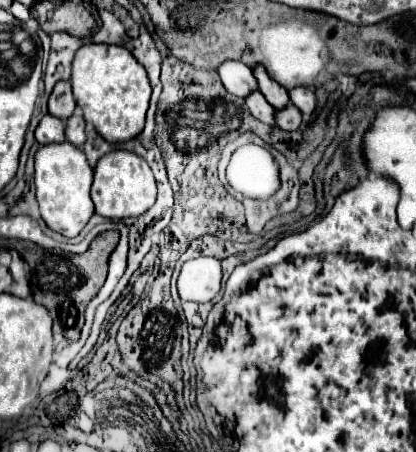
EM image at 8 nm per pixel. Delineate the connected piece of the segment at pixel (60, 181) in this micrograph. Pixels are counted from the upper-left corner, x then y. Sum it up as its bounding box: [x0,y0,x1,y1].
[35,143,95,237]

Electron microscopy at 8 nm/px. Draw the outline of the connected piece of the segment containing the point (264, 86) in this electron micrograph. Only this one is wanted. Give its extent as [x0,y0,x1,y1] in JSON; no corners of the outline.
[253,65,289,107]

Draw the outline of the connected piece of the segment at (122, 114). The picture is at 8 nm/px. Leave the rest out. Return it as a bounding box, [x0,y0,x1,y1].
[71,43,151,141]

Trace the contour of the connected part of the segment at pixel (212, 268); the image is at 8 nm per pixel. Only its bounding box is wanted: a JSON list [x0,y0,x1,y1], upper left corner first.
[177,257,221,303]

